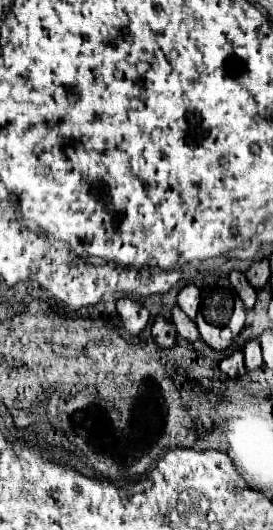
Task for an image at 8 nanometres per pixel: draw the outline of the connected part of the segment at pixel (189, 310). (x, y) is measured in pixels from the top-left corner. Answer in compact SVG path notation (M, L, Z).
M187 284L187 286L179 292L177 300L179 300L181 310L183 310L189 318L195 318L197 308L199 308L199 302L201 302L201 292L199 292L199 288L197 288L195 284Z

